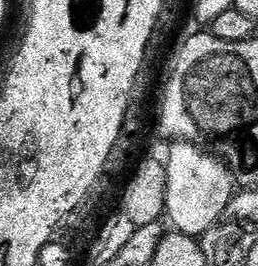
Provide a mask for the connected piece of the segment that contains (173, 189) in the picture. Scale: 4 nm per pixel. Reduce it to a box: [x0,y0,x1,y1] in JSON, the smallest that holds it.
[164,141,236,237]

